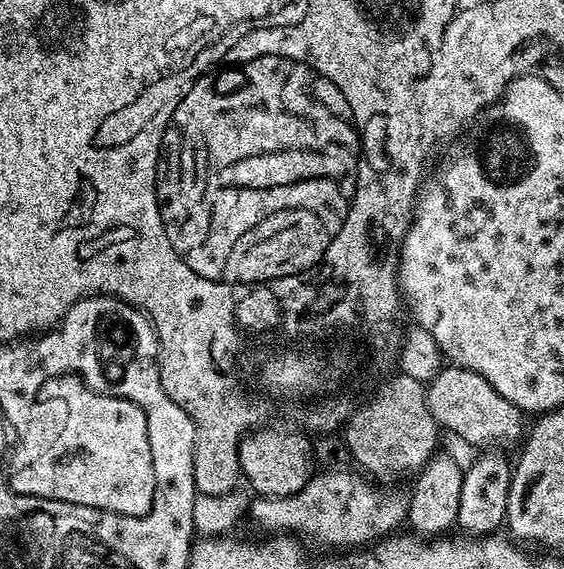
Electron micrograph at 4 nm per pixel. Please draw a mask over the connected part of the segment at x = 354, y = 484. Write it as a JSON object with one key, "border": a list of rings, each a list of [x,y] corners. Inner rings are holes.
{"border":[[[329,468],[326,474],[314,473],[308,484],[297,494],[286,498],[274,498],[272,500],[260,496],[254,497],[251,502],[251,518],[254,518],[261,526],[273,530],[269,532],[297,532],[302,530],[305,534],[314,534],[321,542],[329,546],[345,546],[341,548],[361,548],[366,544],[372,544],[386,536],[392,535],[393,530],[400,522],[404,523],[409,517],[409,494],[384,494],[376,490],[369,482],[364,482],[357,474],[348,474],[345,470]]]}

